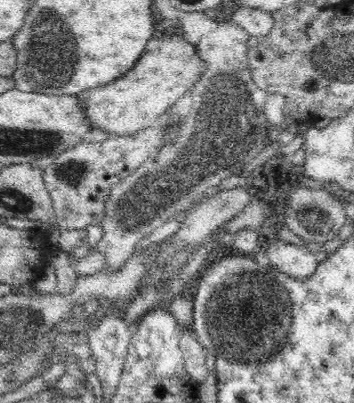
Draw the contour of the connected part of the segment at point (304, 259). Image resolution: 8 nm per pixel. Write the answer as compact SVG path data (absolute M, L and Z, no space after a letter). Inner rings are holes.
M278 238L268 245L263 245L262 250L268 255L269 264L296 279L313 276L319 264L316 254L306 247L290 244Z

